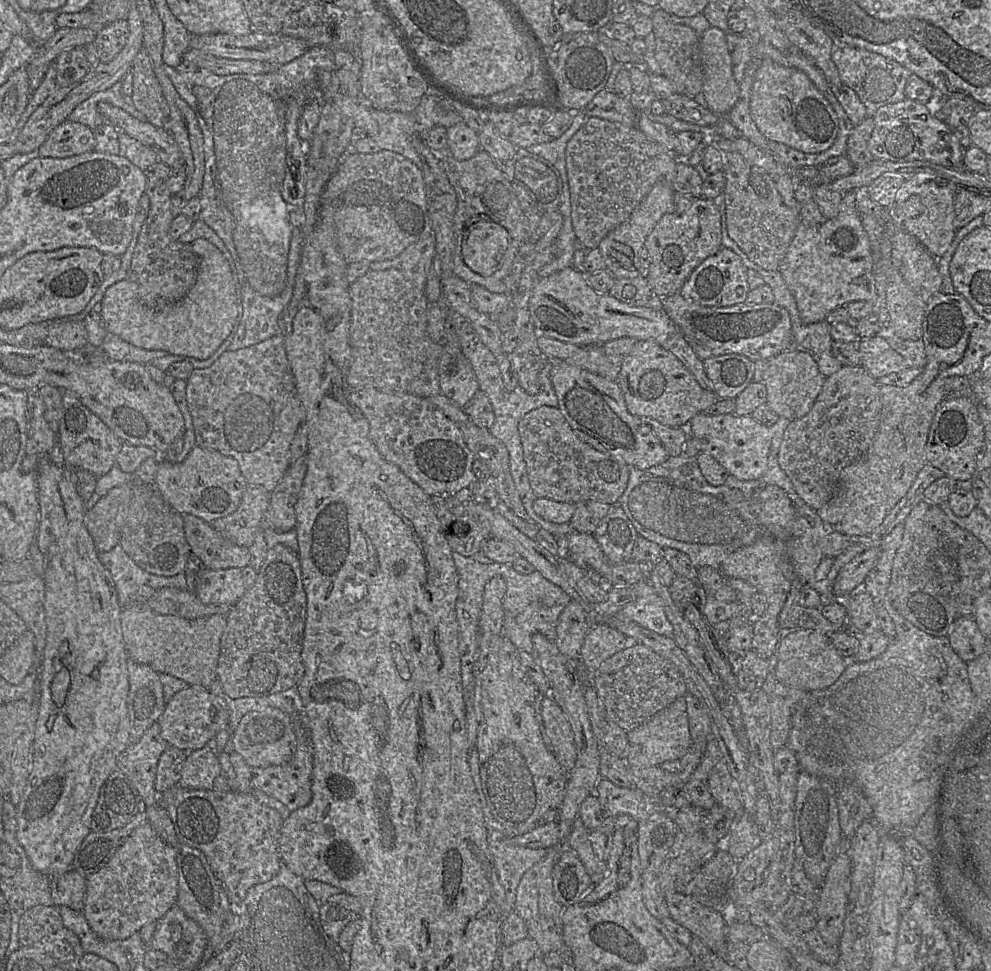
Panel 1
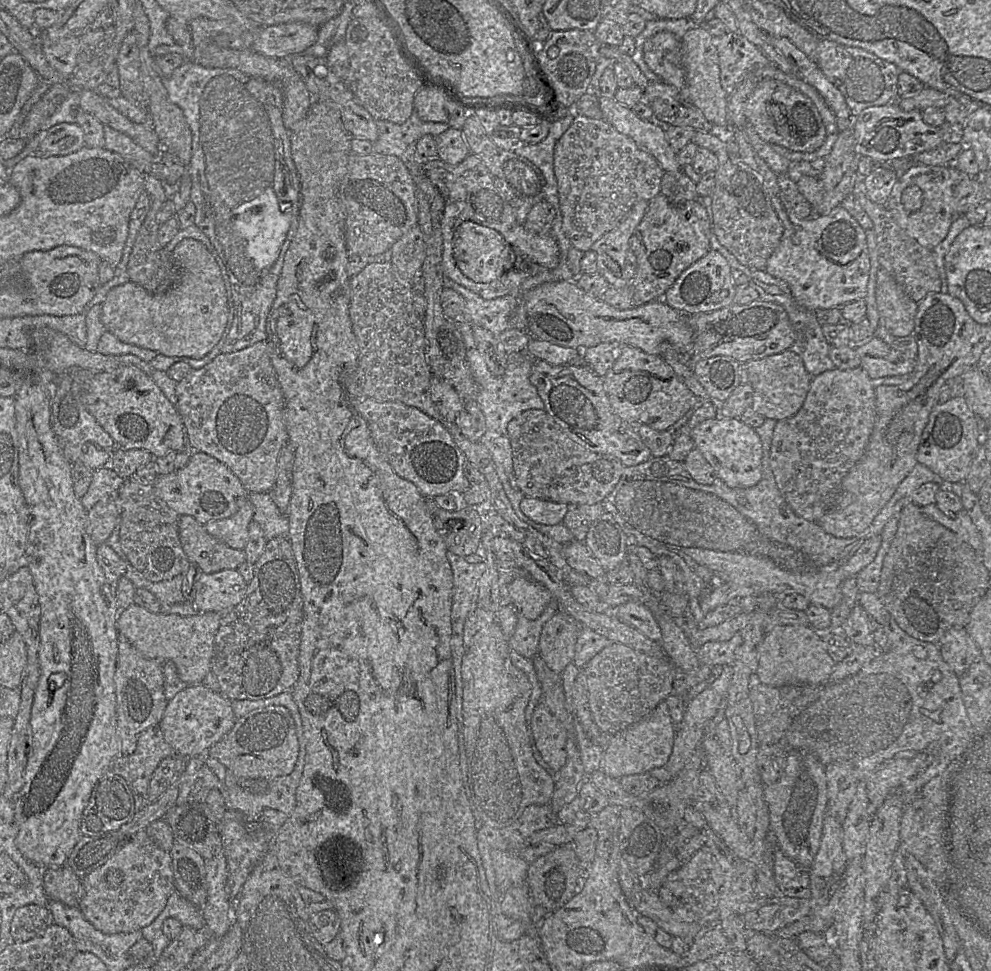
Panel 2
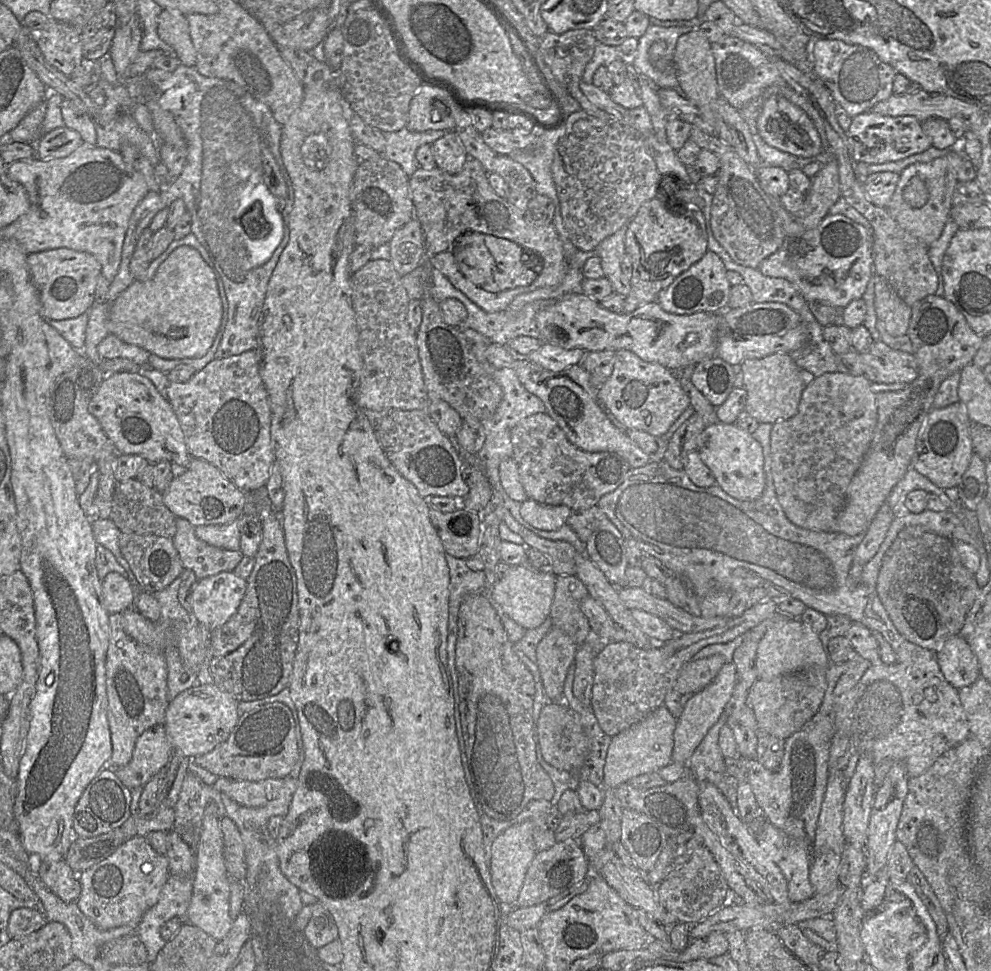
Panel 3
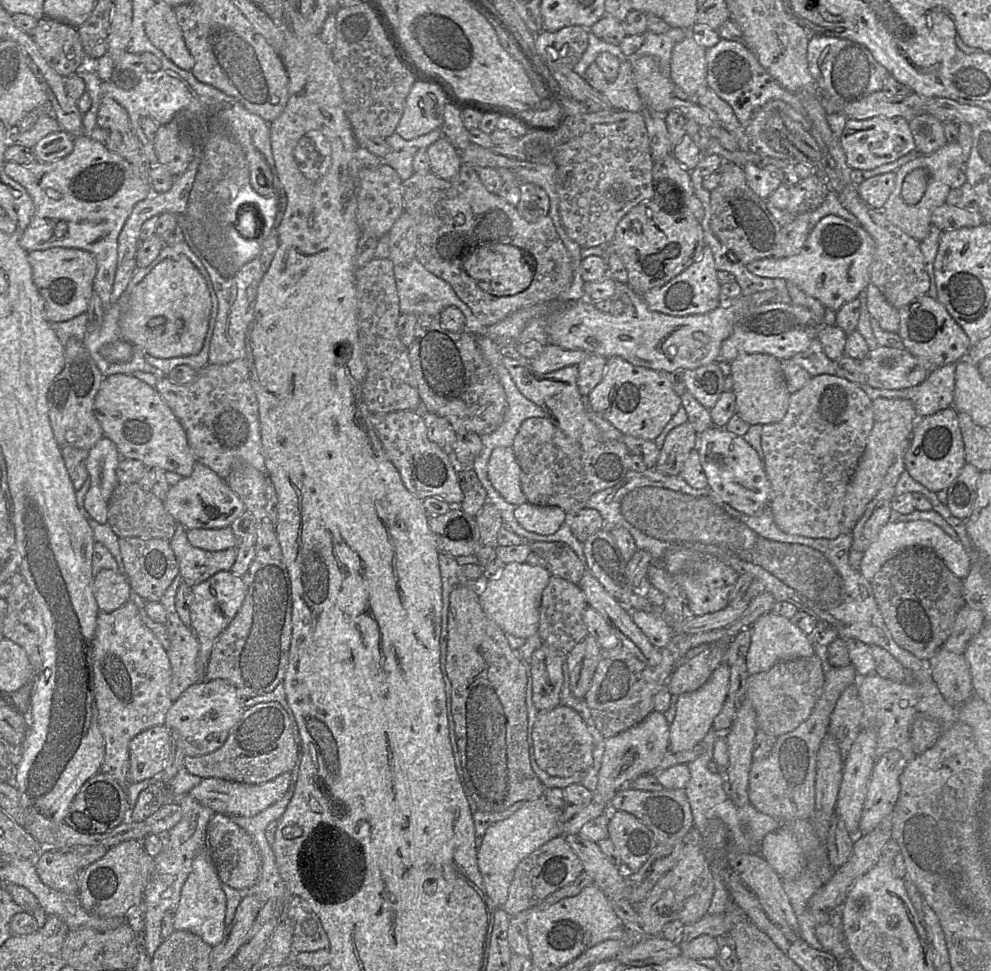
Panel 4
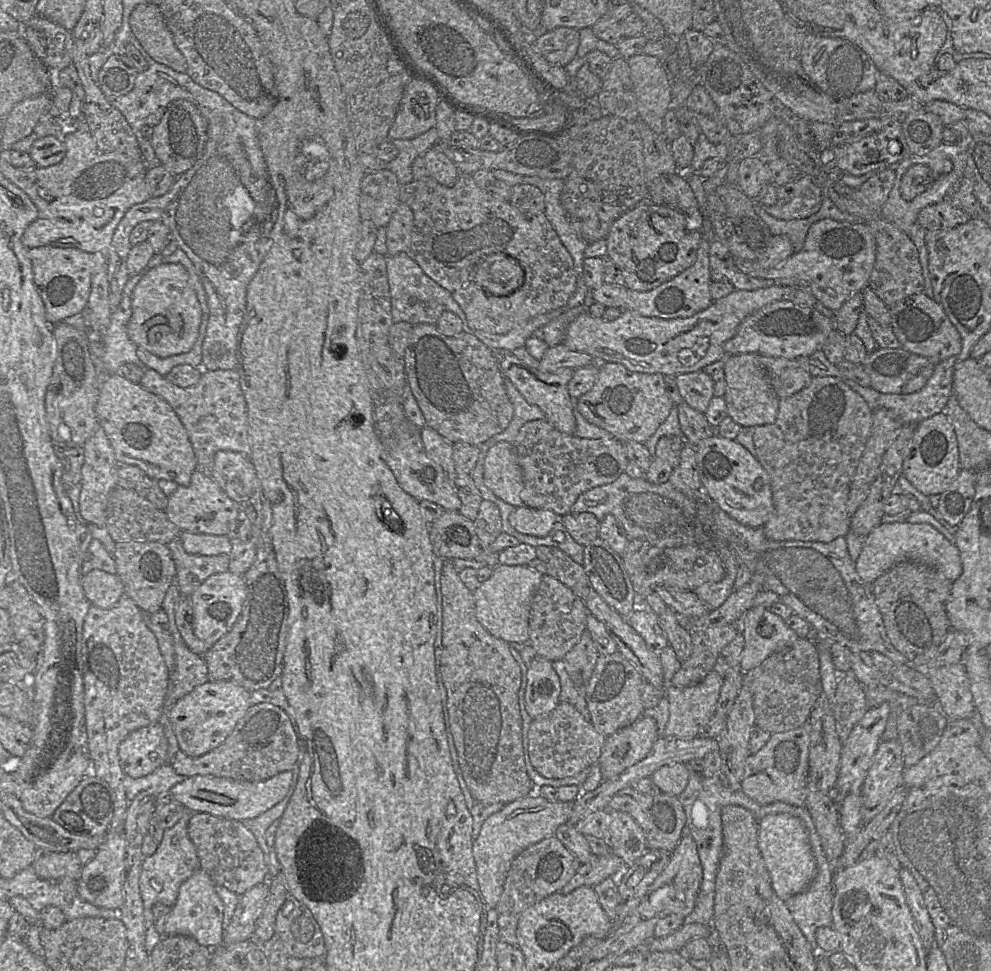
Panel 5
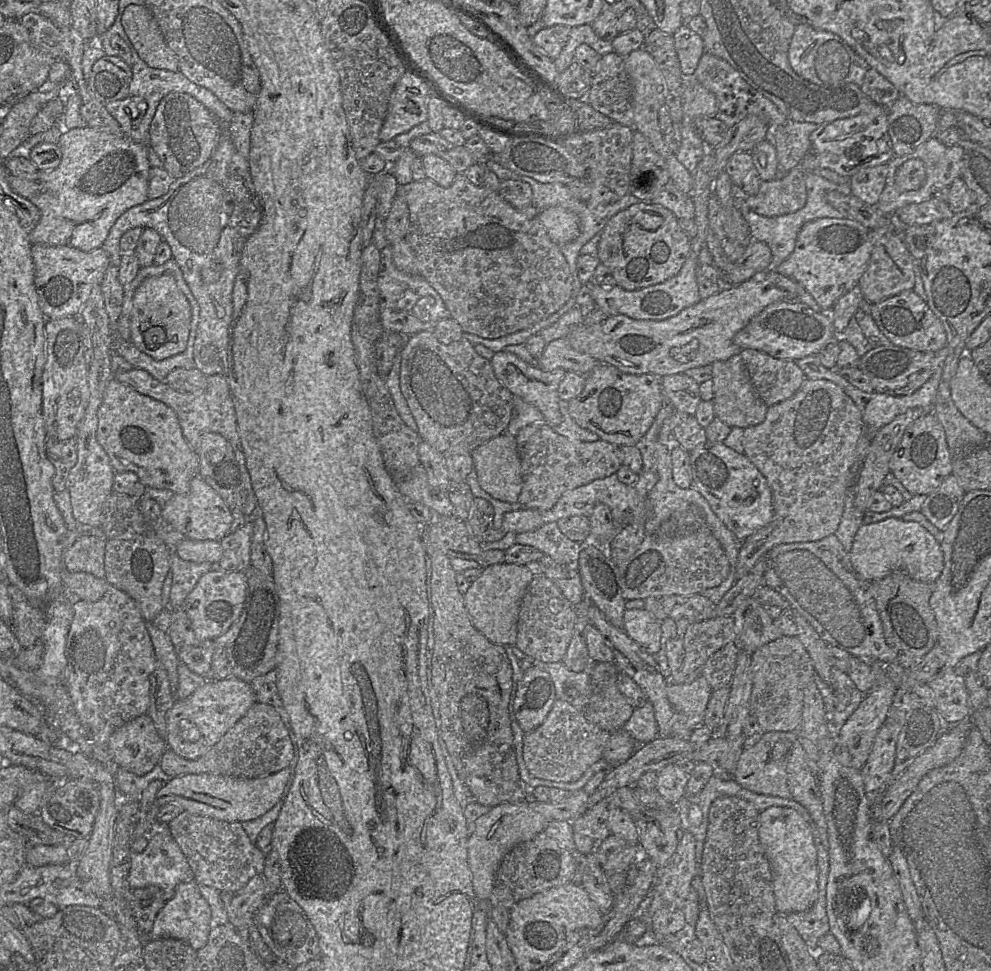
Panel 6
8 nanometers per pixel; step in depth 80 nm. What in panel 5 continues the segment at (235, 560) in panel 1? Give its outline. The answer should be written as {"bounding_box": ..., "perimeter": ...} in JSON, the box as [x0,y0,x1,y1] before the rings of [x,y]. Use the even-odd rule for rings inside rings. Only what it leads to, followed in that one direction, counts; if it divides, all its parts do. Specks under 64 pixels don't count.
{"bounding_box":[168,538,229,597],"perimeter":[[[180,538],[168,543],[176,567],[179,594],[189,597],[208,577],[228,571],[229,555],[203,556],[187,553]]]}

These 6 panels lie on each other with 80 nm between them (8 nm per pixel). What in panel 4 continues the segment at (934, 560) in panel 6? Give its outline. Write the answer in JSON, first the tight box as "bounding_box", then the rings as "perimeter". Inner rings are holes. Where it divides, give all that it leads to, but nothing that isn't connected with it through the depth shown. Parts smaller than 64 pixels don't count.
{"bounding_box":[860,521,972,581],"perimeter":[[[890,521],[882,527],[876,540],[866,549],[860,563],[860,573],[872,581],[881,568],[899,552],[913,546],[932,549],[958,578],[964,579],[969,574],[972,557],[963,544],[953,539],[937,525],[929,521]]]}

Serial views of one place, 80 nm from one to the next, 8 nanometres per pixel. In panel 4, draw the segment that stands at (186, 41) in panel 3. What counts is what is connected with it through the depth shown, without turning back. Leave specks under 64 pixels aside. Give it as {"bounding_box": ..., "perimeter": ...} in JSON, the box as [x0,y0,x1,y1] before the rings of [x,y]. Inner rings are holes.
{"bounding_box":[145,3,194,71],"perimeter":[[[155,3],[145,14],[145,34],[150,42],[179,68],[190,71],[194,58],[186,47],[173,7]]]}

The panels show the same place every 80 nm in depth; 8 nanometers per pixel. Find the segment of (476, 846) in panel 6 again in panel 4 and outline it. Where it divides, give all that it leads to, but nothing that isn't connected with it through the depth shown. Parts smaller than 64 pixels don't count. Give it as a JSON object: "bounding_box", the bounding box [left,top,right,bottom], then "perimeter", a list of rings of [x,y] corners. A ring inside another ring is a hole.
{"bounding_box":[477,797,562,907],"perimeter":[[[544,797],[520,801],[523,805],[508,818],[492,824],[477,849],[477,863],[484,887],[492,902],[501,907],[507,900],[515,869],[522,859],[556,836],[561,836],[562,810],[552,806]]]}

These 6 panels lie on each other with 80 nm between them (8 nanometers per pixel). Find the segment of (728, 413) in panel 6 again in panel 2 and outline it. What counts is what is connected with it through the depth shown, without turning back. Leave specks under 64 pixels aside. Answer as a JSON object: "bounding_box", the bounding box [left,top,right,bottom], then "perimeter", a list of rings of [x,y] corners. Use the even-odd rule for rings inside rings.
{"bounding_box":[746,350,813,420],"perimeter":[[[791,350],[746,363],[748,380],[752,385],[752,408],[767,419],[782,420],[796,415],[803,406],[813,376],[805,368],[803,359]]]}

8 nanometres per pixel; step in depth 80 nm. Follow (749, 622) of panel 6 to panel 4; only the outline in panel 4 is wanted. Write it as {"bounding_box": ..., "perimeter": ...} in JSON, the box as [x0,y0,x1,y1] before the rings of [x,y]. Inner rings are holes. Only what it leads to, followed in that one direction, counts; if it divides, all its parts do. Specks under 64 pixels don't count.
{"bounding_box":[746,611,815,675],"perimeter":[[[772,611],[757,619],[751,626],[751,632],[751,644],[746,656],[747,670],[750,675],[768,671],[780,660],[809,657],[815,654],[810,636],[792,623],[790,619]]]}

